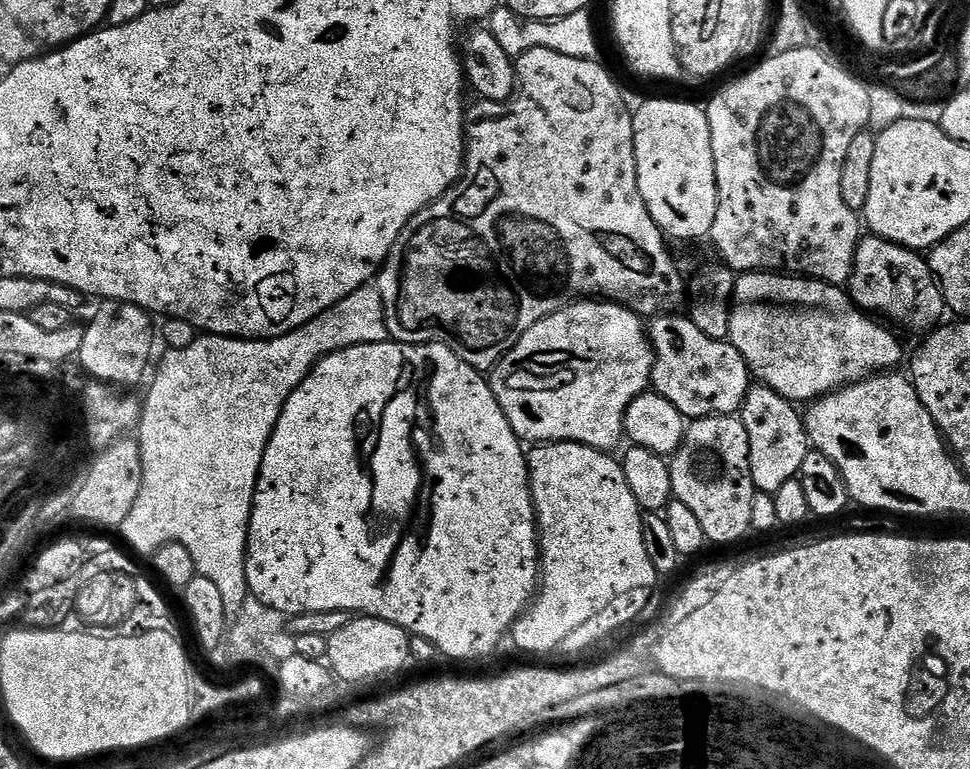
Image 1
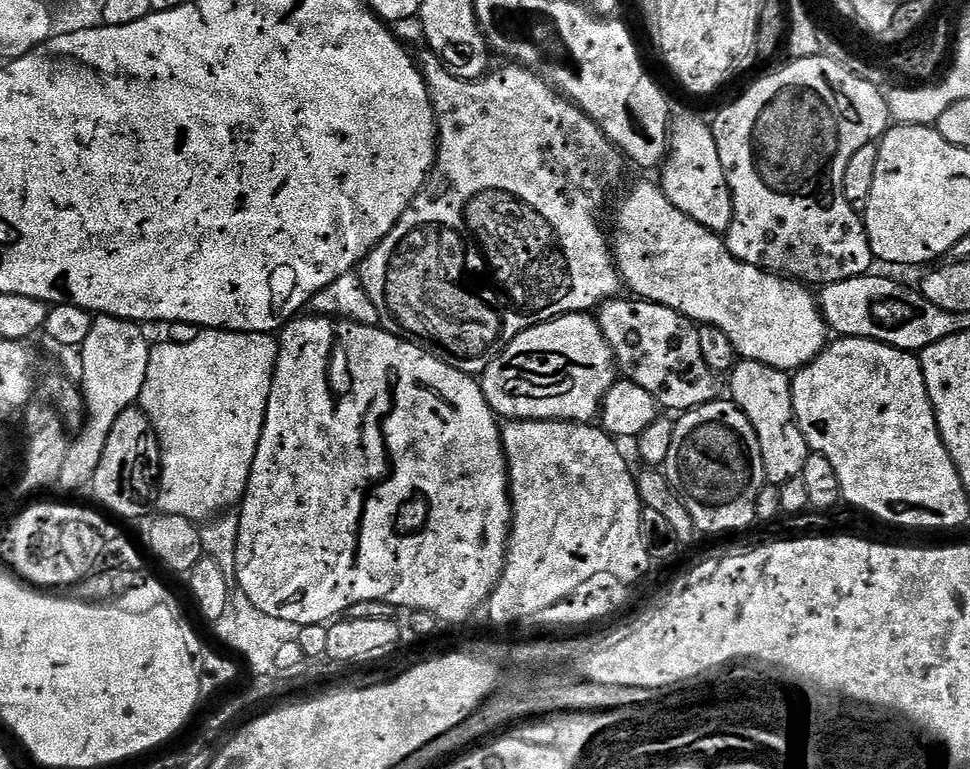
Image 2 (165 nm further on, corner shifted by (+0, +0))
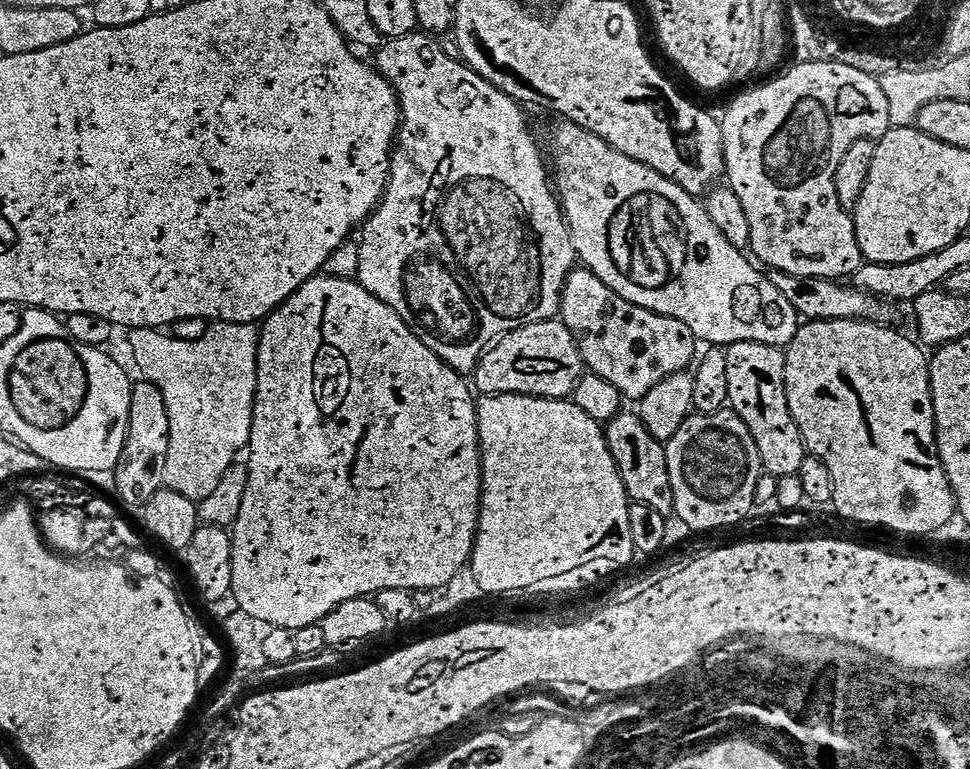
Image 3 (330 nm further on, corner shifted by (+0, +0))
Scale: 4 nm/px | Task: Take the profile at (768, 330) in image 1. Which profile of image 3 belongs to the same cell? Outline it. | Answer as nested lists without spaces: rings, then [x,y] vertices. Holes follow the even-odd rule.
[[[560,122],[560,125],[553,130],[552,152],[556,155],[554,188],[564,210],[564,219],[568,222],[568,230],[572,234],[579,263],[588,271],[593,272],[602,282],[606,282],[606,286],[610,286],[613,294],[626,298],[626,302],[630,302],[634,306],[642,306],[646,310],[657,312],[660,316],[669,316],[686,326],[690,326],[697,341],[704,343],[705,340],[705,345],[708,346],[727,346],[738,342],[762,342],[766,346],[787,349],[791,345],[792,339],[796,336],[802,323],[794,306],[783,297],[777,286],[771,284],[767,275],[743,251],[736,249],[723,236],[721,230],[711,221],[711,214],[705,205],[695,195],[688,193],[686,189],[674,181],[663,177],[661,173],[656,173],[650,166],[614,150],[605,140],[598,138],[593,132],[588,132],[582,126],[571,122]]]

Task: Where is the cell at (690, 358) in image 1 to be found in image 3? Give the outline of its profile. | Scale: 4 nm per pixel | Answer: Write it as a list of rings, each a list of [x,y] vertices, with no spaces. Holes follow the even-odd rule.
[[[583,266],[569,274],[564,283],[560,316],[580,347],[587,371],[610,382],[625,401],[640,401],[658,382],[691,369],[698,356],[698,341],[690,326],[626,302]]]

